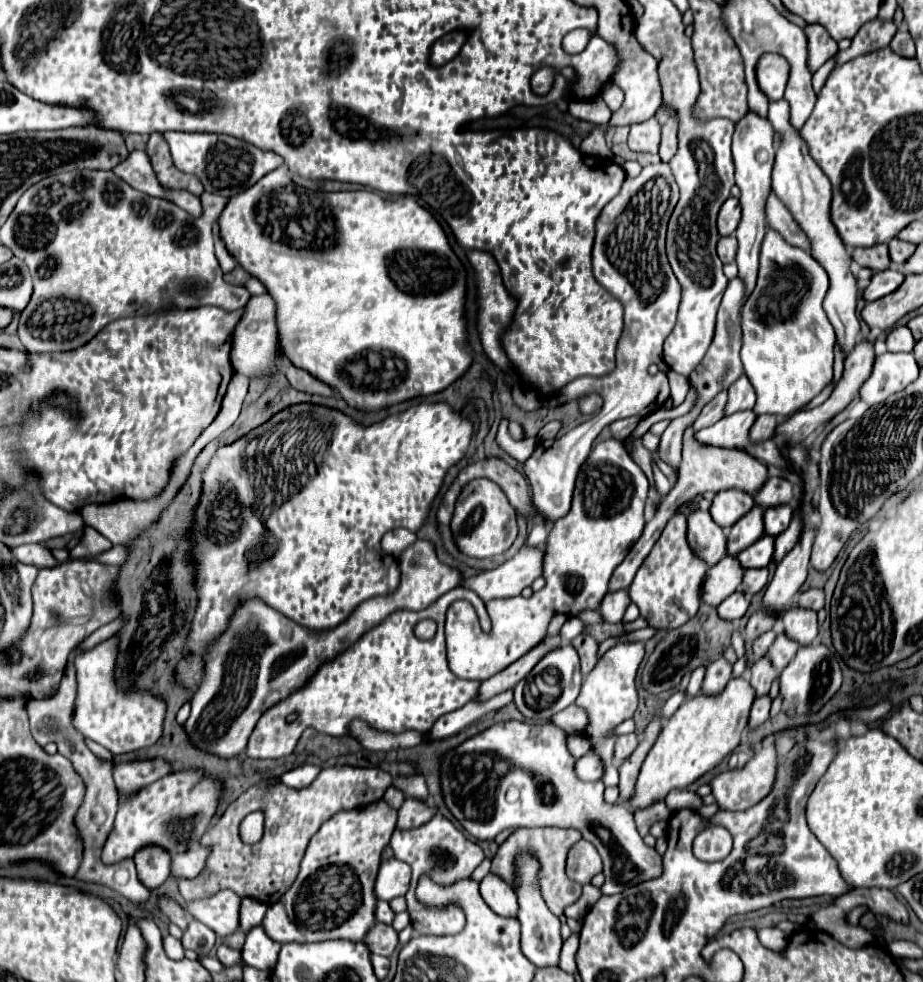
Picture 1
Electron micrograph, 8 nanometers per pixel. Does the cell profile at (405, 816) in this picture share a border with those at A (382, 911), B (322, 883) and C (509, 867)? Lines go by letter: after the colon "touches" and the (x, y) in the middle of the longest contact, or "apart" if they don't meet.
A: apart
B: touches (397, 819)
C: apart

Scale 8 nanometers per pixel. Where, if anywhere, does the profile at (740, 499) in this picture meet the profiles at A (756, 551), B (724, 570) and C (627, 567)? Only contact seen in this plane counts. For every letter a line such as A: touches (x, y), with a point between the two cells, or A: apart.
A: apart
B: apart
C: touches (738, 489)

